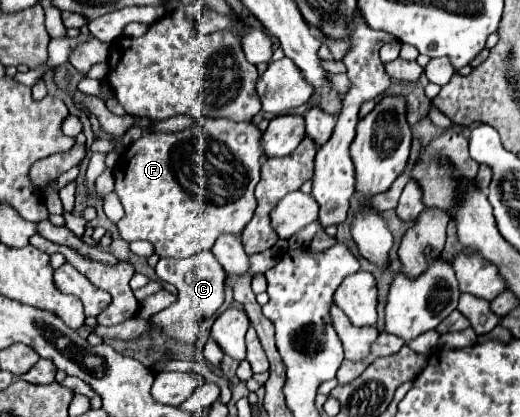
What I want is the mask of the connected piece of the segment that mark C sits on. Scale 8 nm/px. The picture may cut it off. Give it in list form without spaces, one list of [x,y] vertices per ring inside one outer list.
[[[204,250],[202,254],[194,254],[190,258],[180,258],[180,260],[160,258],[160,262],[156,264],[156,272],[160,280],[170,282],[172,286],[178,288],[178,302],[154,314],[150,322],[160,326],[168,338],[194,346],[200,338],[200,320],[212,316],[224,302],[224,268],[210,250]]]

